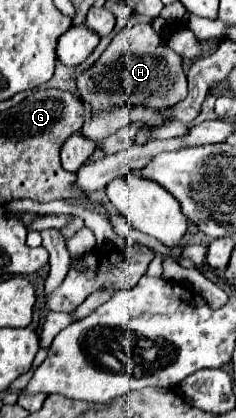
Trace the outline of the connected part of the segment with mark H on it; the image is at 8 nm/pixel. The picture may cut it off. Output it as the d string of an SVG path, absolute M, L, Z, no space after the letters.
M152 23L128 25L112 39L100 59L78 77L80 99L90 105L92 113L122 103L128 107L144 103L154 109L164 109L186 97L188 81L182 59L174 51L162 49L158 39Z

